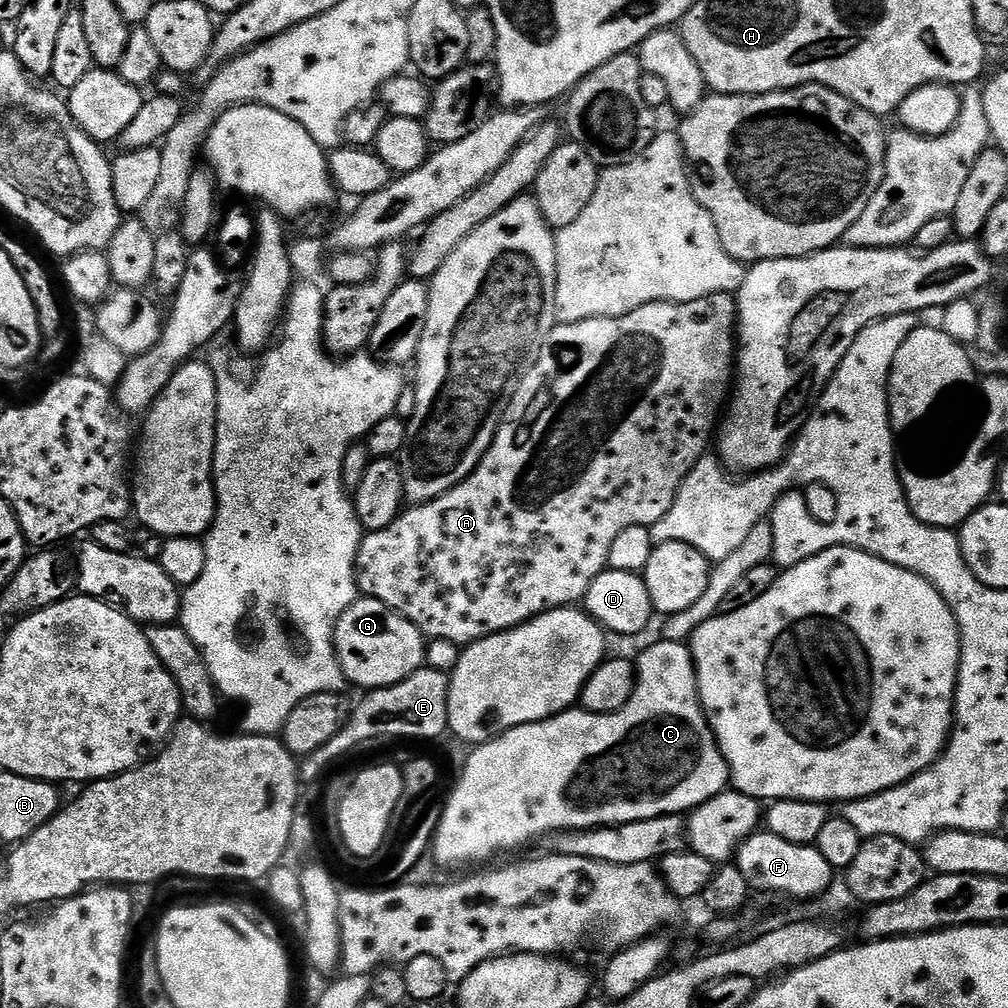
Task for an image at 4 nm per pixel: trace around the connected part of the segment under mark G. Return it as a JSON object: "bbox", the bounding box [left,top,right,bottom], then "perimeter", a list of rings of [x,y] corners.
{"bbox":[336,598,426,690],"perimeter":[[[358,598],[342,614],[342,618],[336,624],[336,657],[340,663],[340,669],[344,672],[345,681],[349,685],[357,684],[360,690],[374,688],[388,688],[391,684],[402,682],[410,674],[414,674],[420,668],[425,667],[424,649],[426,637],[410,621],[400,616],[393,608],[388,608],[382,602]]]}

